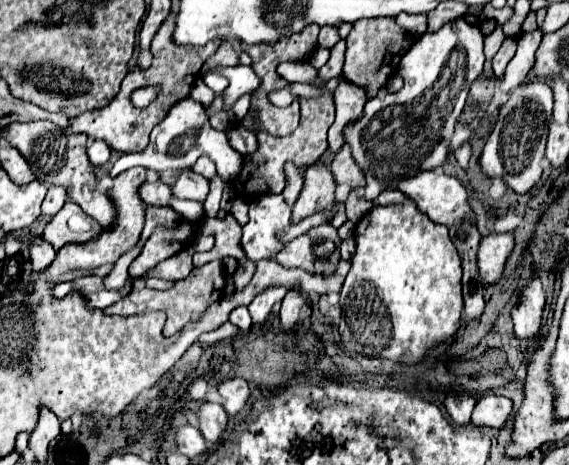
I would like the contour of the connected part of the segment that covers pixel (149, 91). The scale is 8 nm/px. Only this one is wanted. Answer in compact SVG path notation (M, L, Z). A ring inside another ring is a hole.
M148 86L135 90L131 95L131 102L139 109L146 108L158 95L158 86Z

